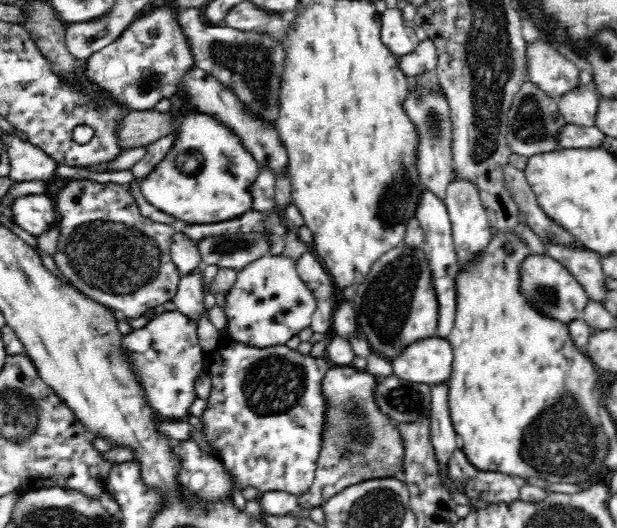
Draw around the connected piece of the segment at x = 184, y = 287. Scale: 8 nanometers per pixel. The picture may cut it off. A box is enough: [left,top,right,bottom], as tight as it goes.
[172,266,205,322]

